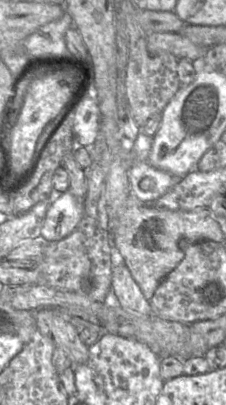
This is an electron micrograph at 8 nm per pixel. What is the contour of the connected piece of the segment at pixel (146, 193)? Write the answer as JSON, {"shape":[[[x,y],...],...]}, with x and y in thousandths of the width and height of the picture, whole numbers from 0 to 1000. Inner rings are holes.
{"shape":[[[624,323],[584,353],[588,405],[566,420],[580,481],[637,504],[673,504],[721,484],[796,442],[770,432],[677,412],[655,388],[677,338]]]}

